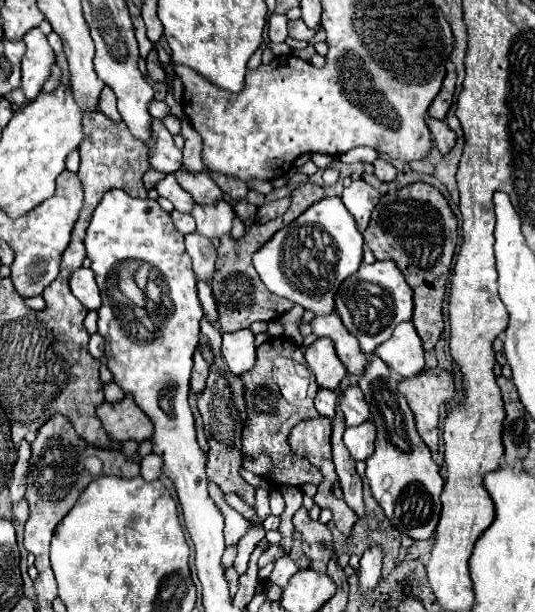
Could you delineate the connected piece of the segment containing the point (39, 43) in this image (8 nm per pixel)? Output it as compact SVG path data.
M39 27L33 31L27 31L23 37L27 45L27 53L23 57L23 79L21 89L27 95L27 99L35 99L45 83L45 79L51 75L51 65L55 63L55 53L47 43L47 37L41 33Z

